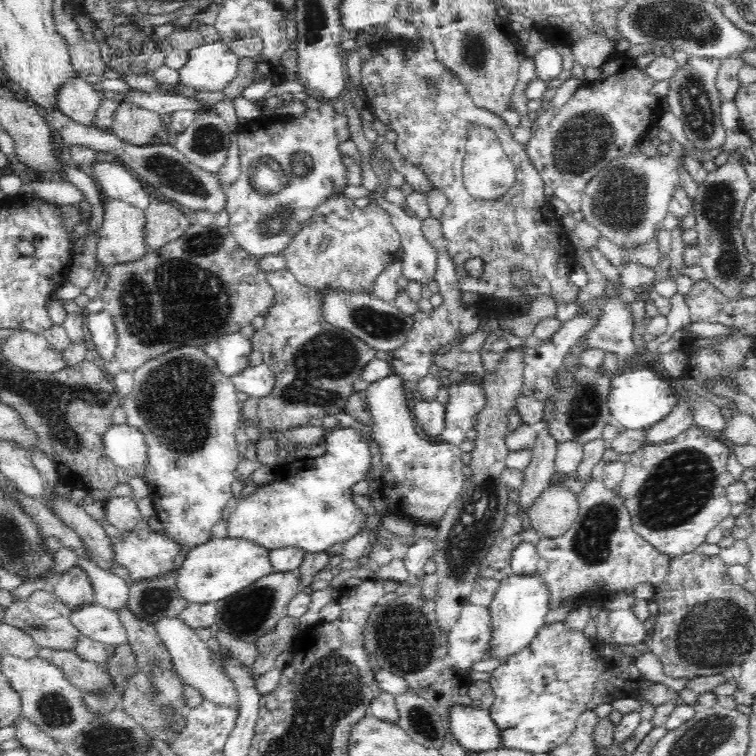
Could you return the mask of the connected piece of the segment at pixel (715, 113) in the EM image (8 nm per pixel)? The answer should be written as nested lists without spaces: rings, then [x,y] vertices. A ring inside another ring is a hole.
[[[689,56],[686,64],[678,68],[678,72],[669,79],[667,98],[670,112],[682,122],[683,131],[689,142],[699,150],[715,150],[724,144],[726,129],[720,116],[721,94],[715,80],[720,60],[708,60]]]

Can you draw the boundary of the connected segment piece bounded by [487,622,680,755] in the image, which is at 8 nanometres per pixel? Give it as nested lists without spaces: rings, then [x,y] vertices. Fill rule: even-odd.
[[[554,622],[542,627],[520,654],[508,658],[490,672],[488,689],[493,692],[495,702],[490,706],[490,719],[500,731],[500,749],[520,750],[532,755],[550,753],[572,737],[578,718],[588,710],[604,702],[644,696],[655,706],[670,700],[679,700],[680,694],[662,683],[644,680],[634,665],[634,657],[618,649],[617,644],[606,644],[596,637],[589,638],[584,631],[572,631],[566,623]]]

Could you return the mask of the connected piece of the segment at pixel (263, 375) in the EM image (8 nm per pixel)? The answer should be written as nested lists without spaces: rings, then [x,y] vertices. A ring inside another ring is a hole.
[[[266,364],[248,365],[240,374],[234,374],[229,379],[238,392],[244,392],[252,398],[265,397],[275,383],[272,369]]]

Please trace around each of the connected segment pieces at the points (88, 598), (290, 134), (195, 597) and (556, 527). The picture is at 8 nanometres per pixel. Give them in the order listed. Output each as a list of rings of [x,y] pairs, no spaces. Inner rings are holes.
[[[75,566],[56,579],[54,593],[71,611],[95,602],[95,594],[88,577]]]
[[[322,102],[314,109],[307,109],[300,115],[282,115],[280,118],[259,116],[243,121],[238,132],[240,174],[225,191],[226,208],[230,215],[228,229],[232,239],[257,260],[262,256],[279,254],[286,248],[290,238],[300,230],[302,223],[312,218],[312,212],[318,204],[330,198],[330,195],[342,193],[346,167],[342,164],[339,145],[350,140],[346,113],[338,113],[330,102]]]
[[[215,538],[191,549],[177,570],[177,587],[188,604],[210,604],[272,573],[269,551],[241,538]]]
[[[552,484],[534,501],[528,510],[528,520],[541,538],[562,536],[579,514],[577,494],[562,486]]]

